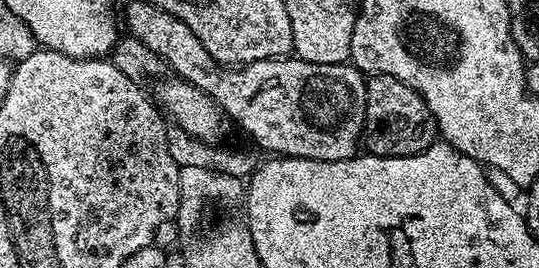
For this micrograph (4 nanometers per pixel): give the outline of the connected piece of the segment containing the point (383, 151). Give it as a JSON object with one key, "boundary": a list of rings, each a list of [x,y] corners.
{"boundary":[[[374,73],[365,83],[365,131],[363,145],[372,156],[375,157],[410,157],[416,153],[422,153],[424,149],[430,149],[438,140],[437,120],[431,115],[431,107],[421,97],[419,91],[407,87],[399,79],[395,79],[386,73]]]}

